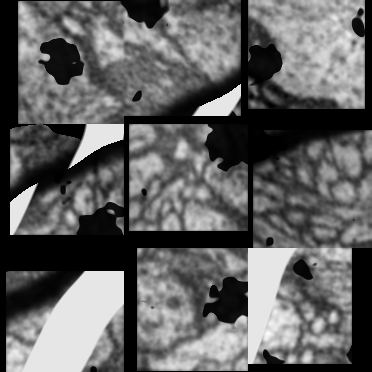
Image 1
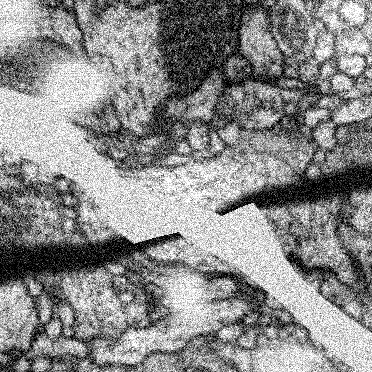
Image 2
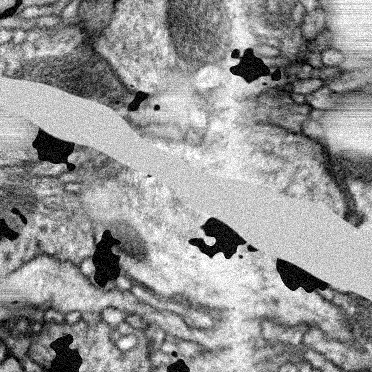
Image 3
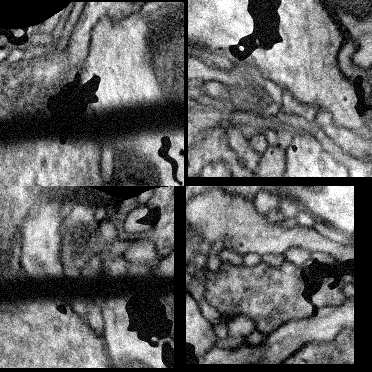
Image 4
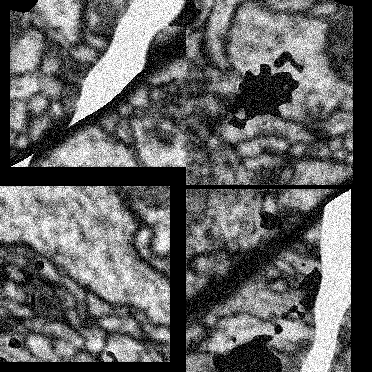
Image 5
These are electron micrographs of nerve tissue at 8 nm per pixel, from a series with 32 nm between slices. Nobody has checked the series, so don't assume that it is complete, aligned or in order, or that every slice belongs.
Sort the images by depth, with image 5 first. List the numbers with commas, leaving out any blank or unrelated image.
5, 4, 3, 2, 1

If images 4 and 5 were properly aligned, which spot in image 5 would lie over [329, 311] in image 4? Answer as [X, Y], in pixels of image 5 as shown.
[288, 324]

